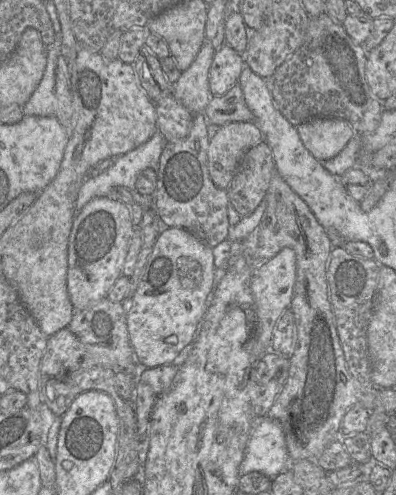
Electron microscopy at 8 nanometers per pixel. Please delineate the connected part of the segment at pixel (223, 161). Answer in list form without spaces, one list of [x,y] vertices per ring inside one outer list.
[[[254,121],[232,122],[218,129],[207,152],[208,172],[217,188],[226,190],[244,154],[262,139]]]

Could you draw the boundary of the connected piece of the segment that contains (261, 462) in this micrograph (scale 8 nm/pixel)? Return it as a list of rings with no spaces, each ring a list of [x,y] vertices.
[[[268,416],[254,417],[254,428],[241,463],[241,474],[258,471],[274,479],[288,469],[291,462],[280,424]]]

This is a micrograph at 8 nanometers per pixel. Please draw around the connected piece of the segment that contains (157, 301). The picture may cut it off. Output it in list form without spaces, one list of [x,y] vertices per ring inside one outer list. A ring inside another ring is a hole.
[[[168,227],[159,234],[144,267],[138,287],[127,307],[127,328],[136,361],[142,368],[170,364],[199,334],[199,325],[206,313],[217,285],[213,250],[189,231]]]

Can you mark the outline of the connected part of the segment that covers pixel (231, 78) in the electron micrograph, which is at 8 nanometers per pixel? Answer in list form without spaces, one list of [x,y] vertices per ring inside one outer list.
[[[224,43],[215,51],[209,70],[209,89],[212,96],[222,96],[239,80],[245,67],[242,54]]]

